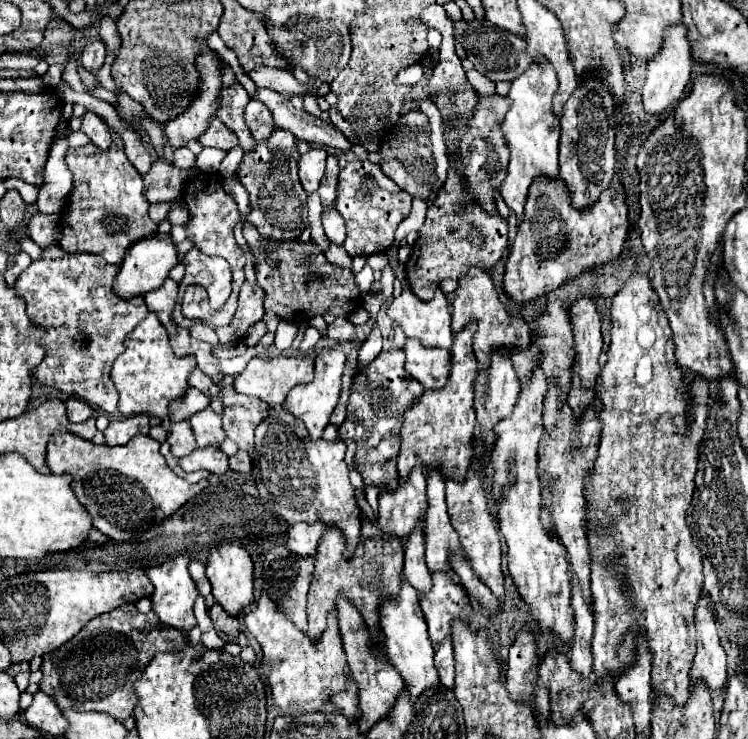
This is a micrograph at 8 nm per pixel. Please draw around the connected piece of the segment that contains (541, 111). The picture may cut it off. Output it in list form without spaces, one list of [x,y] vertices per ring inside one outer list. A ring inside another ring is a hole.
[[[542,55],[520,77],[516,77],[510,83],[508,99],[512,101],[512,107],[508,109],[506,119],[502,123],[504,139],[510,149],[510,163],[508,163],[500,193],[506,205],[516,213],[518,219],[524,217],[524,203],[526,203],[526,195],[528,195],[528,187],[532,179],[540,173],[558,177],[560,127],[558,127],[558,119],[552,113],[554,91],[556,91],[556,73]]]

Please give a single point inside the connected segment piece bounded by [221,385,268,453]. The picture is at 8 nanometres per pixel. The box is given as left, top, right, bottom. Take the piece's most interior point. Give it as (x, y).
(242, 413)

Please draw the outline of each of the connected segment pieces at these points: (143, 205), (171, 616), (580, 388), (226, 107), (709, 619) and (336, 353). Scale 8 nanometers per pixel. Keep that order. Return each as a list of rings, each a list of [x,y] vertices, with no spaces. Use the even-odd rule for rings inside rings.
[[[118,133],[112,147],[101,150],[93,143],[78,151],[66,153],[68,169],[72,171],[72,191],[62,215],[60,247],[70,253],[96,253],[108,263],[122,263],[126,249],[156,233],[158,225],[148,217],[148,201],[144,197],[144,179],[140,171],[128,161],[124,144]]]
[[[178,555],[168,563],[156,565],[156,567],[148,567],[146,575],[150,577],[152,585],[154,585],[154,593],[152,593],[152,611],[160,617],[162,625],[170,625],[170,627],[184,627],[184,629],[192,629],[196,625],[192,607],[194,601],[198,597],[196,585],[188,573],[188,555]]]
[[[582,297],[576,299],[570,305],[570,325],[572,325],[572,333],[574,333],[574,349],[576,349],[576,357],[572,363],[572,387],[568,393],[568,405],[572,409],[576,409],[576,417],[582,415],[582,407],[586,407],[592,399],[594,399],[594,387],[596,387],[596,379],[600,373],[600,351],[602,351],[602,333],[600,333],[600,315],[596,311],[596,305],[590,297]]]
[[[222,63],[222,89],[220,89],[216,117],[220,121],[224,121],[224,125],[238,135],[238,141],[240,141],[244,151],[250,151],[256,143],[252,139],[244,119],[242,119],[244,103],[248,103],[248,101],[250,101],[248,91],[240,85],[240,81],[236,79],[232,67],[228,63]]]
[[[702,589],[696,601],[694,609],[694,625],[696,625],[696,655],[692,661],[690,677],[704,679],[704,683],[710,689],[724,687],[724,679],[728,675],[726,671],[726,651],[720,645],[718,631],[716,631],[716,619],[712,613],[712,601],[710,595]]]
[[[326,347],[326,349],[318,351],[316,353],[316,375],[314,375],[314,379],[306,385],[296,385],[284,401],[284,407],[294,417],[304,421],[304,425],[310,433],[310,439],[318,439],[322,435],[322,429],[328,425],[328,419],[330,419],[330,415],[338,403],[338,397],[340,397],[344,369],[346,369],[346,353],[342,349]]]

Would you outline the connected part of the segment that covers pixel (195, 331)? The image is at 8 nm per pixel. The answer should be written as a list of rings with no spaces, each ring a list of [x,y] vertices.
[[[194,323],[194,325],[190,327],[190,335],[192,335],[194,339],[206,341],[206,343],[210,343],[210,345],[216,345],[216,343],[218,343],[214,329],[208,327],[208,325],[204,325],[204,323]]]

